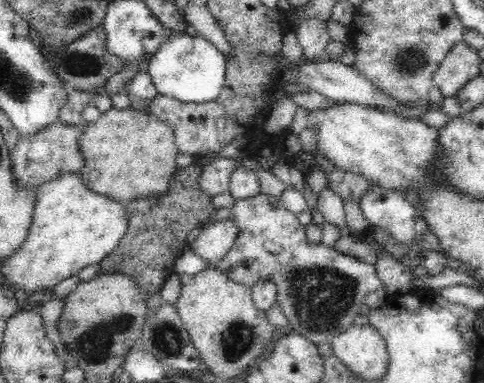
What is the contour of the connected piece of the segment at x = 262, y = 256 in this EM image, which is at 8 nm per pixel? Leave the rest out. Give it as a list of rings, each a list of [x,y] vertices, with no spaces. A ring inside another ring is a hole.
[[[260,193],[258,196],[237,200],[234,202],[231,217],[240,231],[233,248],[217,263],[216,269],[231,280],[249,286],[271,279],[277,287],[276,302],[283,309],[294,333],[307,337],[316,346],[331,344],[333,337],[349,328],[354,323],[355,315],[361,312],[365,296],[382,287],[375,265],[359,262],[359,259],[323,243],[309,244],[306,239],[306,226],[298,221],[298,215],[285,208],[279,197]]]

